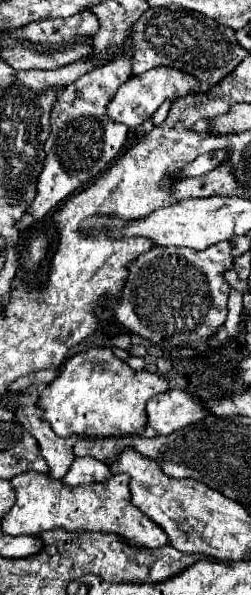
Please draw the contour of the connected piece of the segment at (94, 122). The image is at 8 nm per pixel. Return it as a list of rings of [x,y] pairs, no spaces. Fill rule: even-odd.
[[[123,43],[123,51],[115,59],[111,59],[103,67],[93,69],[89,75],[83,75],[79,81],[67,85],[53,105],[51,135],[45,143],[45,167],[41,171],[41,177],[37,179],[37,197],[17,223],[17,229],[33,227],[33,235],[29,237],[29,249],[23,253],[23,265],[27,271],[35,271],[39,267],[49,245],[45,233],[35,231],[37,223],[41,223],[49,215],[49,211],[53,211],[67,195],[109,169],[127,139],[129,129],[119,123],[109,123],[109,119],[105,117],[105,109],[115,97],[117,89],[131,77],[133,61],[129,59],[129,55],[133,55],[133,45]]]

